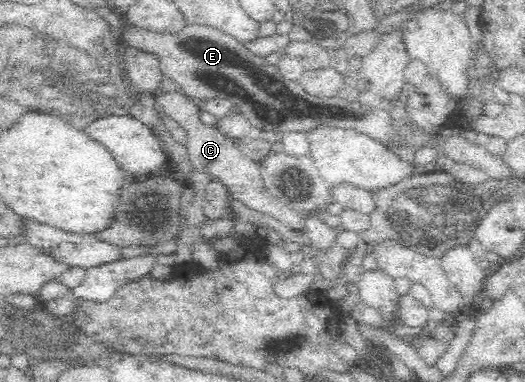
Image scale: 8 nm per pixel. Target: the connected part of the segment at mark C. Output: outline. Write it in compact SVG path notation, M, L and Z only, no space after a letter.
M154 90L152 92L154 108L156 112L164 117L168 117L178 123L187 132L186 146L187 160L196 171L207 172L222 183L233 197L233 200L240 200L248 208L256 212L264 212L268 216L274 216L276 220L284 222L290 228L302 228L304 218L286 206L282 206L276 199L264 192L264 184L260 176L259 165L242 157L241 153L235 148L233 139L214 126L207 125L201 119L201 108L196 105L194 99L188 96L185 91Z

